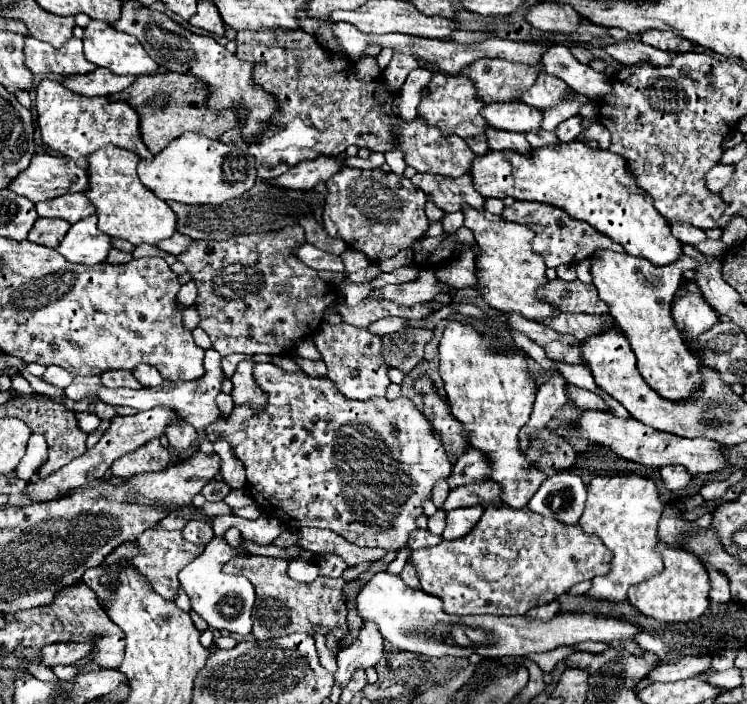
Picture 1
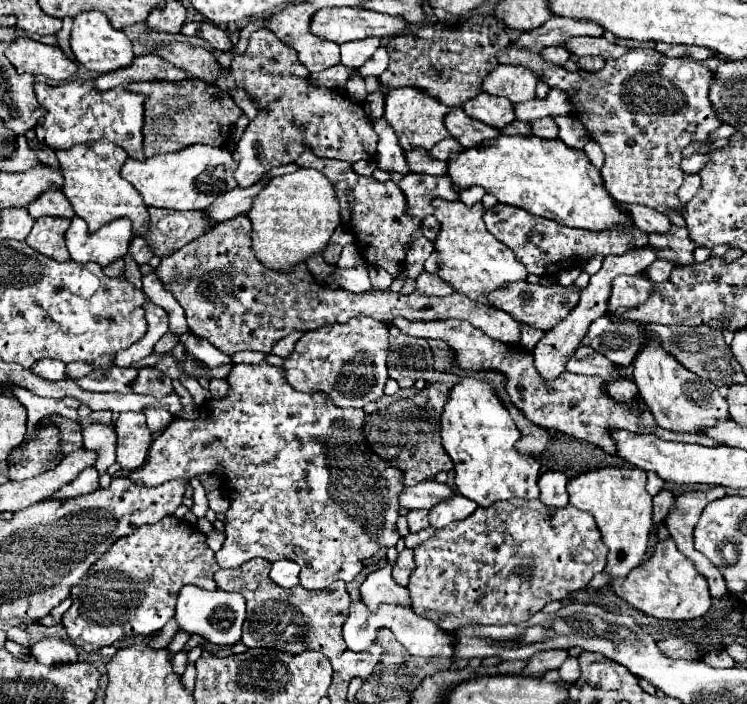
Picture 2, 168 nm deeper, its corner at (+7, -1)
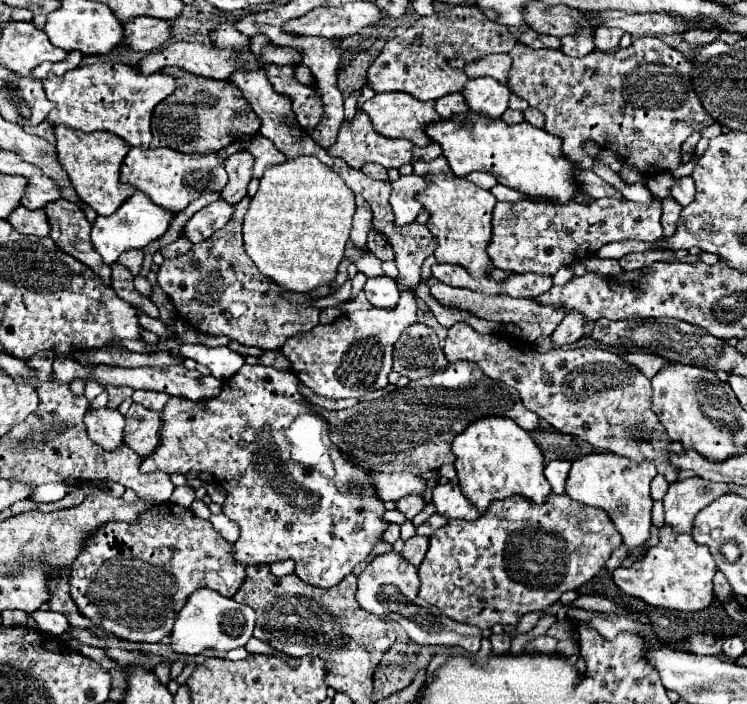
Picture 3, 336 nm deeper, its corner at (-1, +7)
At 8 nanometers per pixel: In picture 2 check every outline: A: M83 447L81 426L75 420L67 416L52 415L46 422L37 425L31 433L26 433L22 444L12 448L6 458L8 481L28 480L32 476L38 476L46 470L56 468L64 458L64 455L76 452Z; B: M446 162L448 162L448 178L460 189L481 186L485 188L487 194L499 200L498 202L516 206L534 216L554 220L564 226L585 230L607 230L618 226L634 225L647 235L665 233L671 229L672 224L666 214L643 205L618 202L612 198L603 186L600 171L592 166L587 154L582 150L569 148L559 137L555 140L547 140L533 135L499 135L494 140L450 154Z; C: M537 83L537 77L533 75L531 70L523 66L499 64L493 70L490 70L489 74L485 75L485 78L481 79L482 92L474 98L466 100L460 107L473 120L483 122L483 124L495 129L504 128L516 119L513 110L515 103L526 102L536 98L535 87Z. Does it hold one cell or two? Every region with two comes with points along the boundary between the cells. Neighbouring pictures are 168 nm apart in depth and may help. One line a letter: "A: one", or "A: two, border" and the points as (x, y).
A: two, border (51, 417), (51, 420), (58, 427), (60, 449), (64, 454)
B: two, border (616, 201), (616, 205), (634, 224)
C: two, border (482, 91), (503, 96), (513, 105)

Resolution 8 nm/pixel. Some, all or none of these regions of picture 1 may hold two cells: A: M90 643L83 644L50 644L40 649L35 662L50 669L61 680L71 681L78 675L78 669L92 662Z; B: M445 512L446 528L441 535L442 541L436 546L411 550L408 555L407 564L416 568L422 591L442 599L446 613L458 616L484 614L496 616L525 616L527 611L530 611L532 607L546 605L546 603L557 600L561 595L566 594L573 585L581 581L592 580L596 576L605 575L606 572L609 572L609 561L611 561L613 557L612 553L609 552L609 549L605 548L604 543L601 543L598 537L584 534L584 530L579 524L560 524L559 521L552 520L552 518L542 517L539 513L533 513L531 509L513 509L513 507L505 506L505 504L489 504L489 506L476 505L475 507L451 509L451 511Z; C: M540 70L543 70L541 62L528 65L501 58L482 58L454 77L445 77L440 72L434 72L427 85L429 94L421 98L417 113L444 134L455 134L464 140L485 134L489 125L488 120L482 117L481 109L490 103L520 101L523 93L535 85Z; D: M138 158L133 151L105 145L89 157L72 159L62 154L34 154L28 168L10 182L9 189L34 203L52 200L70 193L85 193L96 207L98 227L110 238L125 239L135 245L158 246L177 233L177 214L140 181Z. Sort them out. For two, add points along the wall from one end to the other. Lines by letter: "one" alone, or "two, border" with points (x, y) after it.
A: two, border (88, 654), (72, 664), (57, 664), (50, 668)
B: two, border (485, 506), (479, 519), (466, 535), (455, 539), (442, 538)
C: two, border (460, 74), (465, 74), (472, 80), (477, 95), (485, 104)
D: two, border (87, 157), (89, 186), (85, 192)

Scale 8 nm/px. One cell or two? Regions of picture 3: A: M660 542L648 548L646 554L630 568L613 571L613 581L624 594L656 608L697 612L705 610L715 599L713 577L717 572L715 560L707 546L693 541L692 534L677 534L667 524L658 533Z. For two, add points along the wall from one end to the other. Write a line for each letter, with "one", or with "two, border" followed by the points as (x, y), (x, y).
A: one

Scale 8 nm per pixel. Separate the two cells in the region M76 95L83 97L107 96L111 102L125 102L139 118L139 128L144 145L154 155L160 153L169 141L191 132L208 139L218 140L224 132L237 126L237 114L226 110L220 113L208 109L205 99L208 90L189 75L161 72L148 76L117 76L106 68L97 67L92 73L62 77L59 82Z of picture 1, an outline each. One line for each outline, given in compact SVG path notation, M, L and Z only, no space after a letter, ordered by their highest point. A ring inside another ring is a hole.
M97 67L92 73L62 77L59 83L83 97L107 96L127 89L136 76L117 76L106 68Z
M161 72L156 75L136 76L127 89L110 95L111 102L125 102L132 107L139 118L139 128L144 145L154 155L160 153L169 141L191 132L208 139L218 140L224 132L237 126L237 114L226 110L220 113L208 109L205 99L208 90L189 75L176 72Z

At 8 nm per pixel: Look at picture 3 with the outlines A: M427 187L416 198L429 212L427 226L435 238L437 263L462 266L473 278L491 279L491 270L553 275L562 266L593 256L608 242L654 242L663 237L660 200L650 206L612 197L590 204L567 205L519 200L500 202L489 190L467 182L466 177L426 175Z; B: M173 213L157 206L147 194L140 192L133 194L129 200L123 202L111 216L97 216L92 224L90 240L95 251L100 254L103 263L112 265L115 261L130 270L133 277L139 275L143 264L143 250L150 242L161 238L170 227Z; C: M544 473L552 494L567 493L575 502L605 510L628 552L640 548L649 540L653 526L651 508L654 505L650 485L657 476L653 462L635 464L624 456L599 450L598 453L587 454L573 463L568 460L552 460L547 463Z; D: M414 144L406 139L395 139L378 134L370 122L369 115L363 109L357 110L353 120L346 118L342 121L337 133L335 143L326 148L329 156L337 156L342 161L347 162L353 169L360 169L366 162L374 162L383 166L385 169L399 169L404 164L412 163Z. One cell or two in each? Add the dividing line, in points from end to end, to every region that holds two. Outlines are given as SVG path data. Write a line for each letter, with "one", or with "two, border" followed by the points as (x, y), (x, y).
A: two, border (498, 201), (491, 213), (491, 236), (487, 246), (489, 260), (495, 268)
B: two, border (141, 249), (128, 249), (118, 260)
C: two, border (572, 463), (564, 483), (565, 492)
D: one

